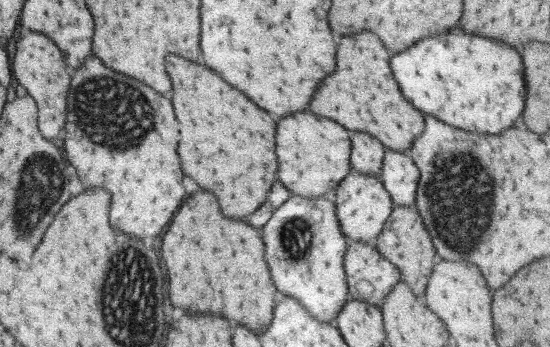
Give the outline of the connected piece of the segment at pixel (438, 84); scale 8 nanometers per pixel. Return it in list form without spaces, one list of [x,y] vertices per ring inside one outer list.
[[[460,28],[420,40],[402,54],[396,54],[390,66],[402,94],[416,110],[454,128],[500,134],[512,128],[524,112],[526,84],[520,54],[510,46],[466,34]]]

